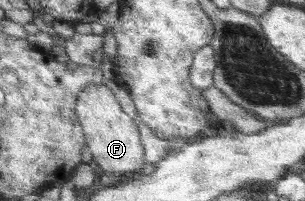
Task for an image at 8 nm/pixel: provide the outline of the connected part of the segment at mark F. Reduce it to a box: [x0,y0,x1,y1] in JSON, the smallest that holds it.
[77,84,145,172]

